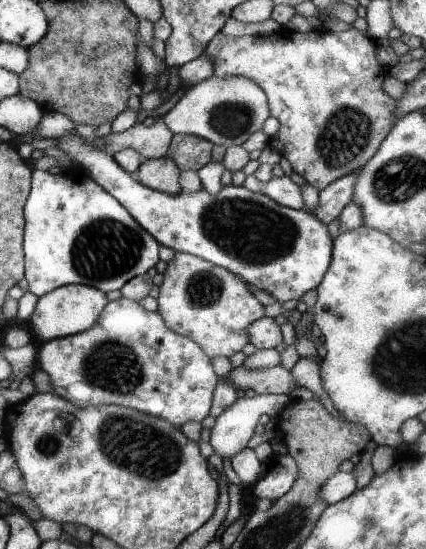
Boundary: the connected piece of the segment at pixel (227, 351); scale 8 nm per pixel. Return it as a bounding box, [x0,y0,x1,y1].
[158,251,265,358]

